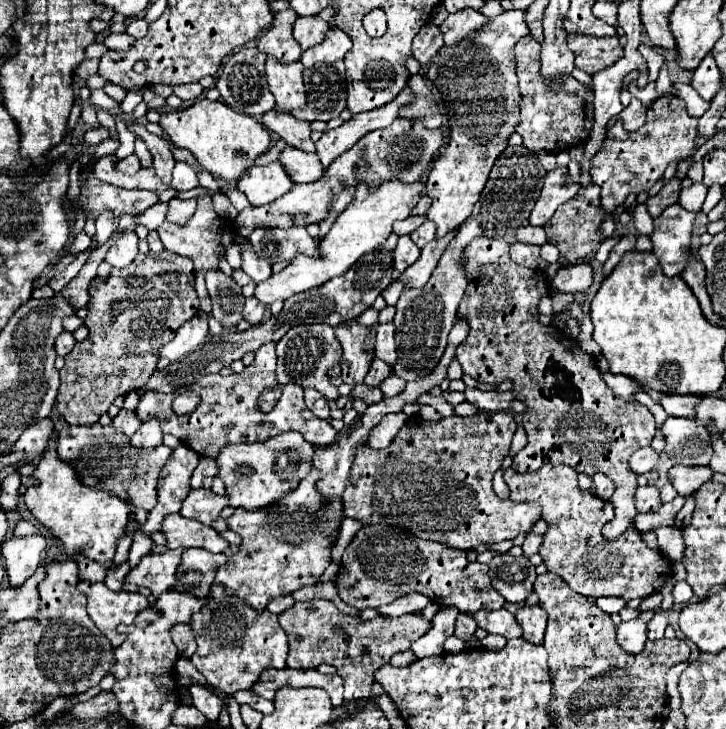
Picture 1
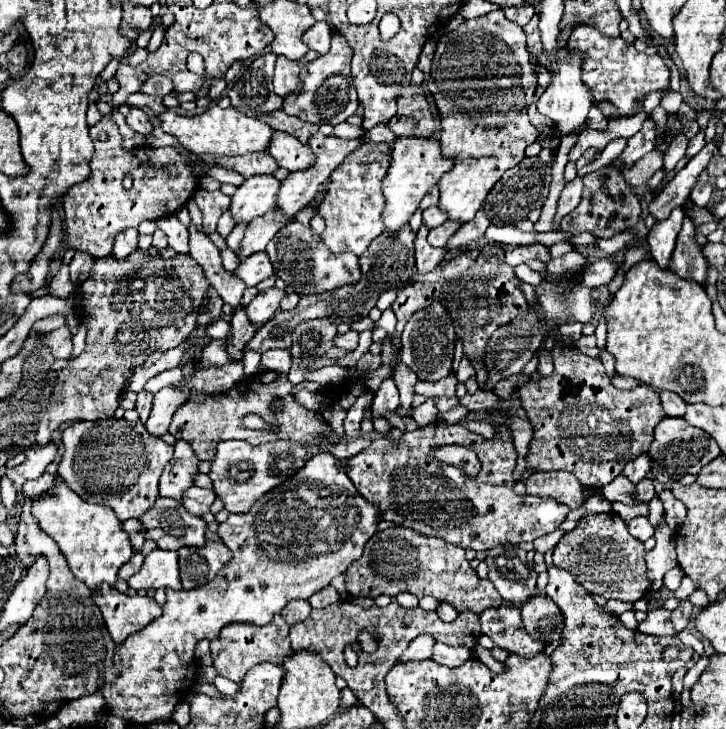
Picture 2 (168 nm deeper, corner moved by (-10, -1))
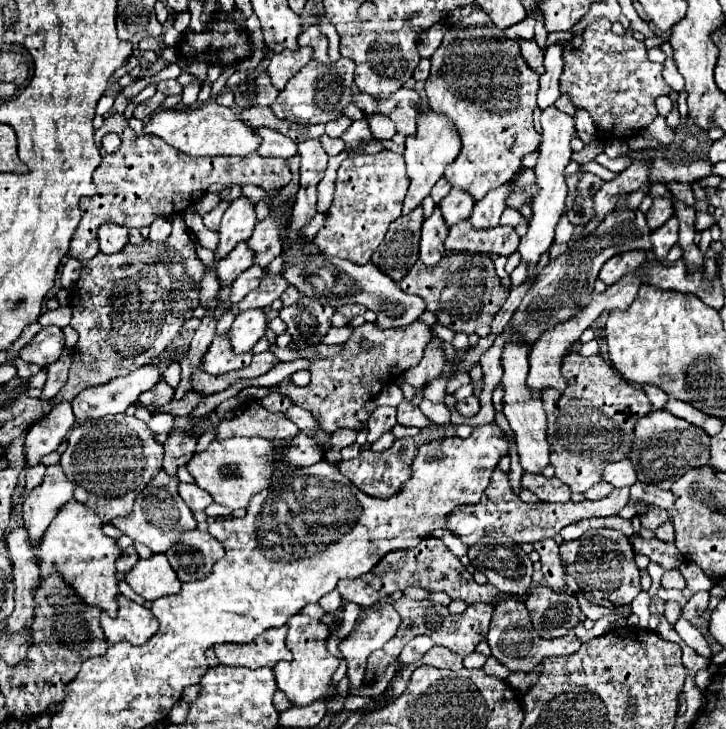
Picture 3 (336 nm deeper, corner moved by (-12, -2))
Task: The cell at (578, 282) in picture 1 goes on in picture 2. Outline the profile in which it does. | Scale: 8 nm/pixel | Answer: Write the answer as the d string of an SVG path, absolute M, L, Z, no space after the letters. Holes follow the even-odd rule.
M598 259L596 263L592 263L584 271L582 281L588 287L602 287L602 285L608 285L614 279L616 271L618 271L618 263L614 259Z

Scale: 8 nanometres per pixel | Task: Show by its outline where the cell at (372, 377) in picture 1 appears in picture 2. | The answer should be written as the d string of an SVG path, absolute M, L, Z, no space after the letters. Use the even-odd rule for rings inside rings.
M386 379L374 395L372 413L374 417L384 417L386 411L396 411L396 407L398 407L398 389L392 379Z

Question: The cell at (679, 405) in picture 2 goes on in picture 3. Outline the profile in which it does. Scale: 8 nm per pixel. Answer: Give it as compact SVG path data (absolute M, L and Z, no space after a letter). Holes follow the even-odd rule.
M644 386L644 392L648 394L648 398L656 410L664 410L664 406L668 402L668 394L664 394L664 390L660 390L658 386Z

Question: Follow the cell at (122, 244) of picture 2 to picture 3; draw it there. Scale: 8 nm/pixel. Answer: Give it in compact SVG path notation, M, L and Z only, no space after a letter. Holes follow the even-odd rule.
M108 222L100 226L98 238L100 238L100 250L104 254L114 254L114 252L120 252L128 244L128 228Z

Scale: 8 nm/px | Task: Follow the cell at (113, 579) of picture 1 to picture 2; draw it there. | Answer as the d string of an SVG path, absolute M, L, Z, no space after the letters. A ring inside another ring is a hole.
M134 553L134 557L130 557L130 561L118 571L118 577L124 579L124 581L128 581L128 577L132 577L140 569L142 561L144 561L144 555L142 553Z

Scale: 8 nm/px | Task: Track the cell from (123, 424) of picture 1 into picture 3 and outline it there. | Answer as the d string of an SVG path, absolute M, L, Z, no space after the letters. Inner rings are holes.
M160 378L160 382L156 384L156 388L140 394L138 398L146 408L154 406L154 408L160 408L160 406L166 406L170 400L172 400L172 388L164 382L164 378Z

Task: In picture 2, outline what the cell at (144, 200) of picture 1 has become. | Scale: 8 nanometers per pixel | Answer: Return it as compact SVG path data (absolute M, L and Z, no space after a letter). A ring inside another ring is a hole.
M102 117L96 125L90 127L89 134L94 142L94 157L90 161L92 175L84 183L74 185L64 201L64 221L68 225L66 229L66 241L72 249L84 251L92 257L106 257L112 251L114 237L120 231L126 231L130 227L138 227L142 221L158 221L160 217L168 217L178 213L196 193L200 187L200 177L210 167L218 165L230 171L236 171L244 177L252 175L272 175L278 169L278 163L274 157L270 157L266 151L262 153L246 153L240 157L184 157L178 147L134 147L124 149L122 137L118 133L116 123L112 117ZM108 131L108 141L98 140L100 132ZM130 173L134 177L132 189L122 187L124 175Z

